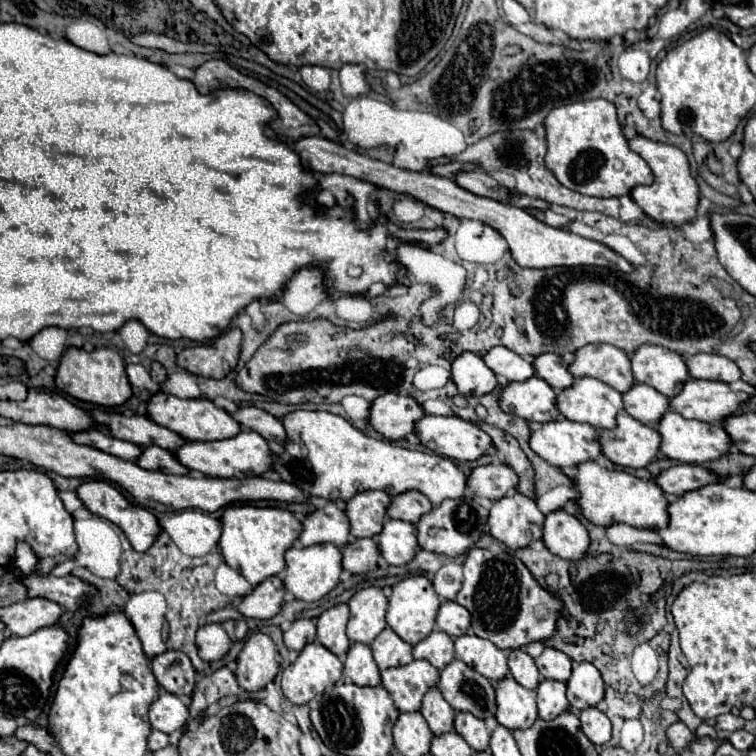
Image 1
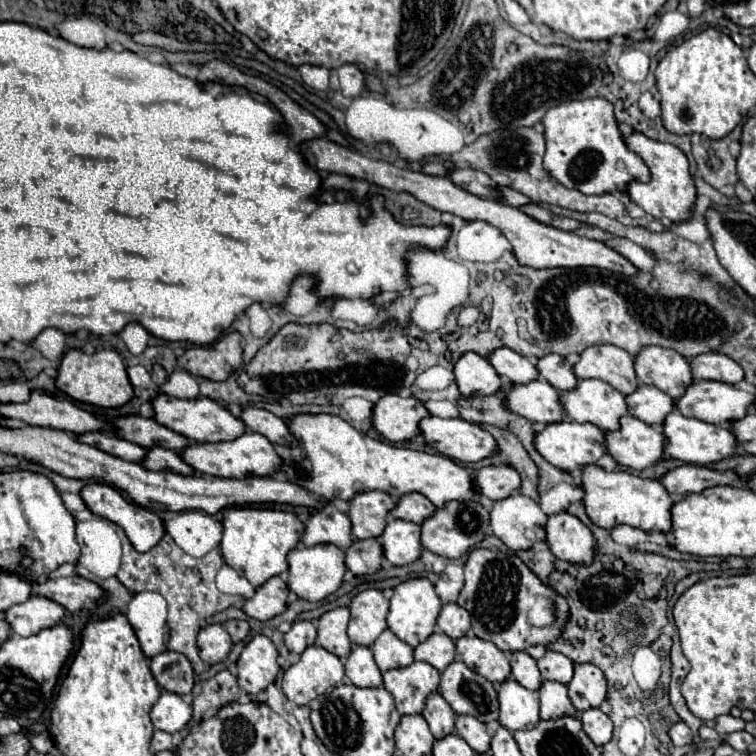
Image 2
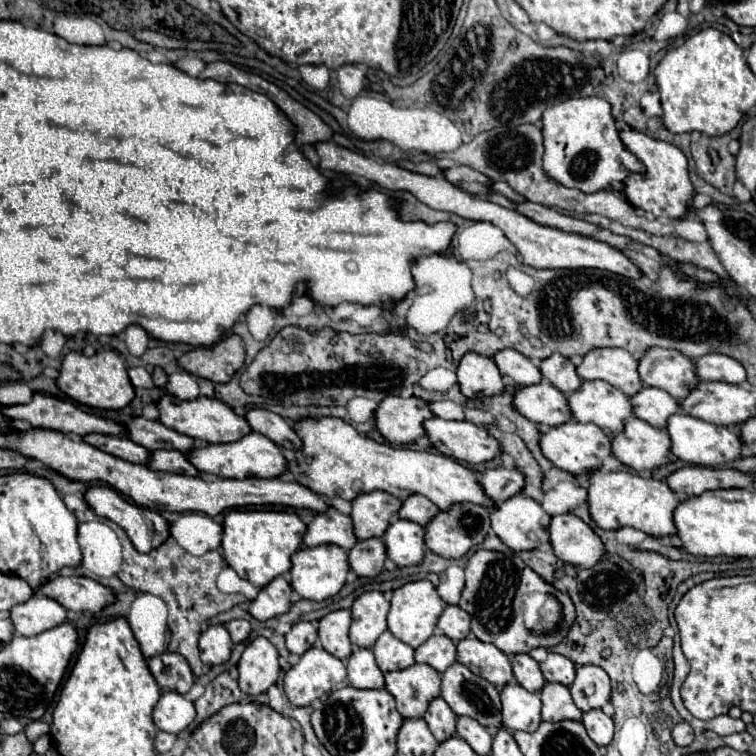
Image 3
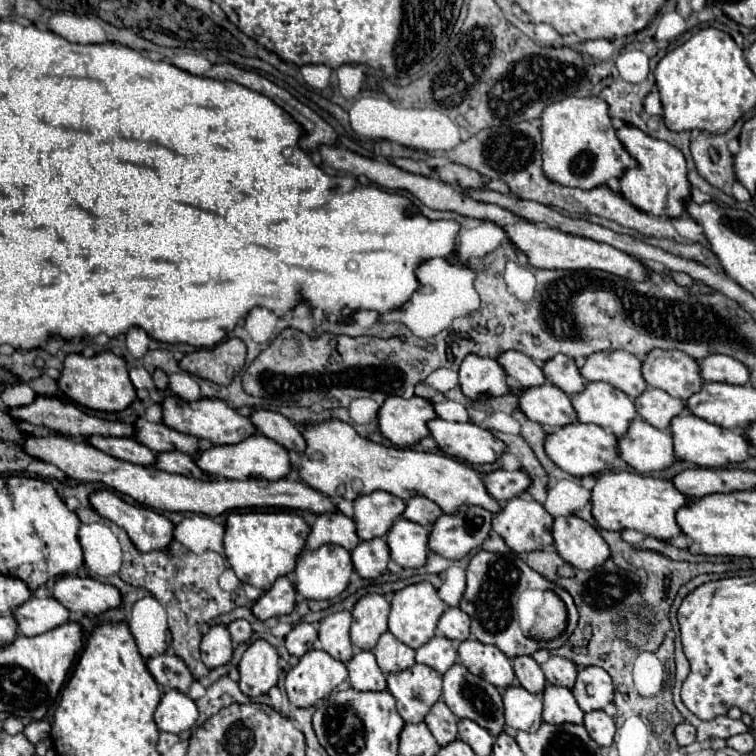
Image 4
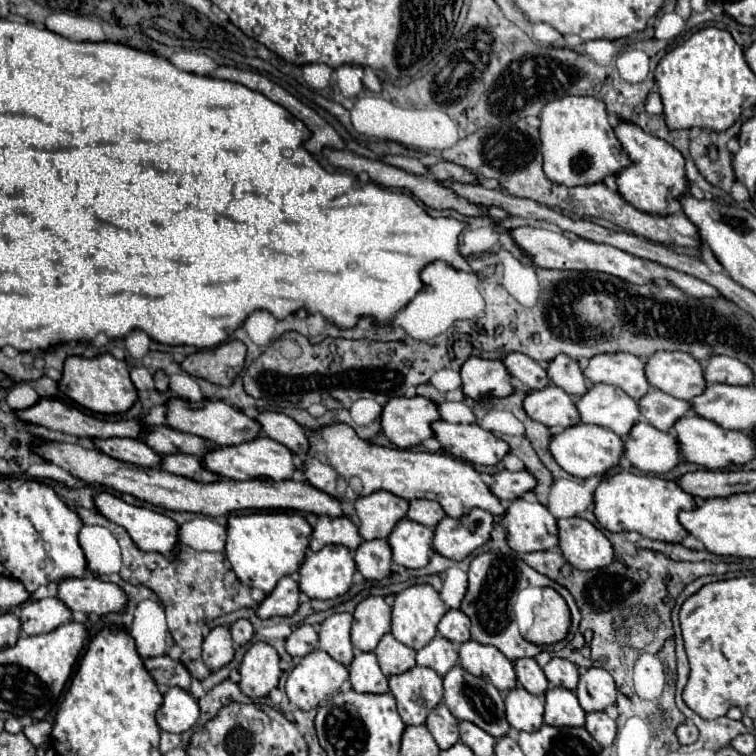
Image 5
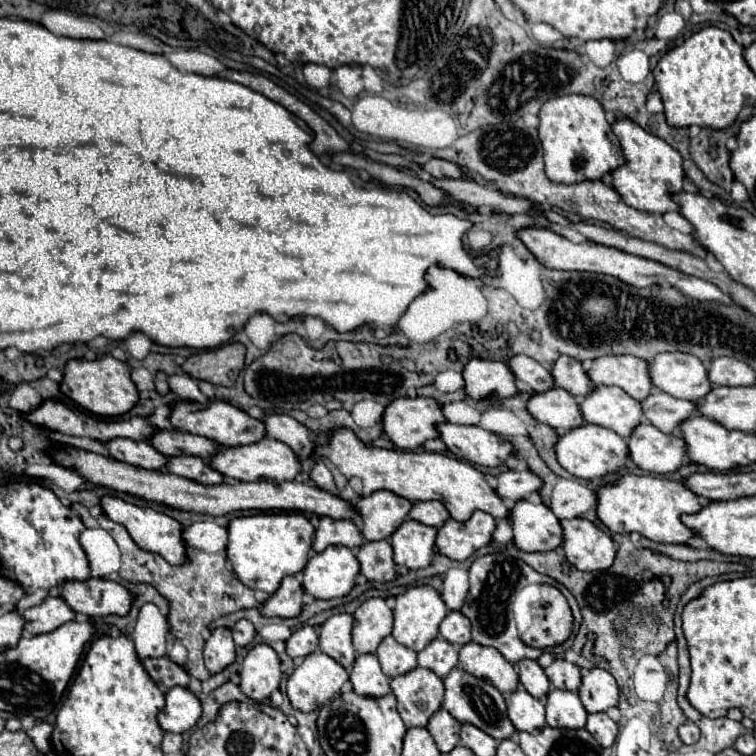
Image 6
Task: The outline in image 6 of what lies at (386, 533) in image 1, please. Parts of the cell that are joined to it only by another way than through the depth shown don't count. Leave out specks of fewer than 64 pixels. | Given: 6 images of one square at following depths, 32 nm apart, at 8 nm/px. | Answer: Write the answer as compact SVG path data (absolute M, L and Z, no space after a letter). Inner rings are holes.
M412 518L404 520L390 538L394 548L394 562L408 570L430 566L436 556L436 536L436 528L420 524Z

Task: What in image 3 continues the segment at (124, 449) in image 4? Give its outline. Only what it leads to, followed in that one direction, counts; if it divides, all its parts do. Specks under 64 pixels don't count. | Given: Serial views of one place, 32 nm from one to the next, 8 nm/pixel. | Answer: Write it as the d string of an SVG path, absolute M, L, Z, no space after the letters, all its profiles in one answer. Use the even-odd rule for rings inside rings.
M88 434L84 436L84 440L106 452L106 454L112 454L116 458L122 458L122 460L128 460L128 462L134 462L134 464L148 464L150 462L150 456L152 452L148 452L148 448L128 440L126 436L104 436L104 434Z

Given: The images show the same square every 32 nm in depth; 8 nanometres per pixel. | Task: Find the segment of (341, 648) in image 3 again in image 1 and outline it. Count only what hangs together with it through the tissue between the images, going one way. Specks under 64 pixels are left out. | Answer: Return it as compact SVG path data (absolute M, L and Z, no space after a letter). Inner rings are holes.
M338 604L330 610L326 610L318 620L318 642L334 652L336 656L346 656L350 648L350 640L346 636L346 624L348 624L350 612L346 604Z

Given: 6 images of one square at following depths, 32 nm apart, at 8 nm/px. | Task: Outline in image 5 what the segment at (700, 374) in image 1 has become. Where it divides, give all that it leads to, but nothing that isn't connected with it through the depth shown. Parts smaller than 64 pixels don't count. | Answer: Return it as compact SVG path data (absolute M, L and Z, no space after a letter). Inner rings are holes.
M712 356L704 368L704 374L710 384L746 386L754 380L752 370L744 362L730 356Z

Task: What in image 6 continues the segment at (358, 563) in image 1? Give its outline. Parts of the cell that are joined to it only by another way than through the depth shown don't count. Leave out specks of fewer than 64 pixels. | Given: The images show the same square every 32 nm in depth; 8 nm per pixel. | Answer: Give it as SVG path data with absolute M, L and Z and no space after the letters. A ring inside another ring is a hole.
M388 540L366 542L358 548L356 558L362 566L362 574L372 582L392 582L396 578L396 564L392 560L392 546Z

